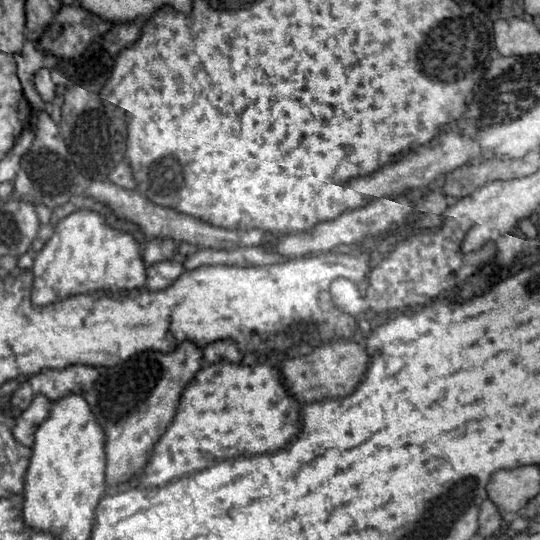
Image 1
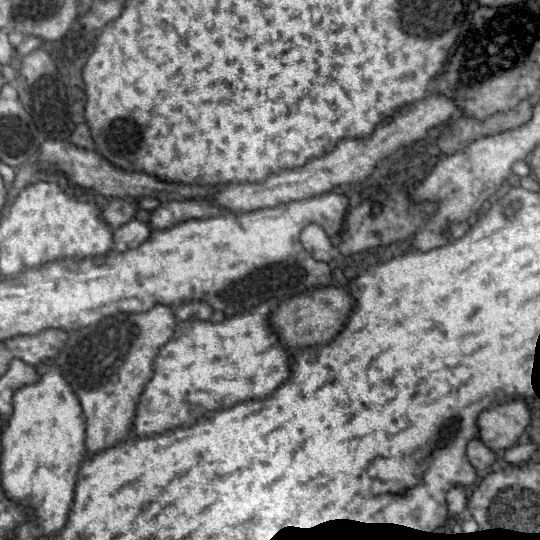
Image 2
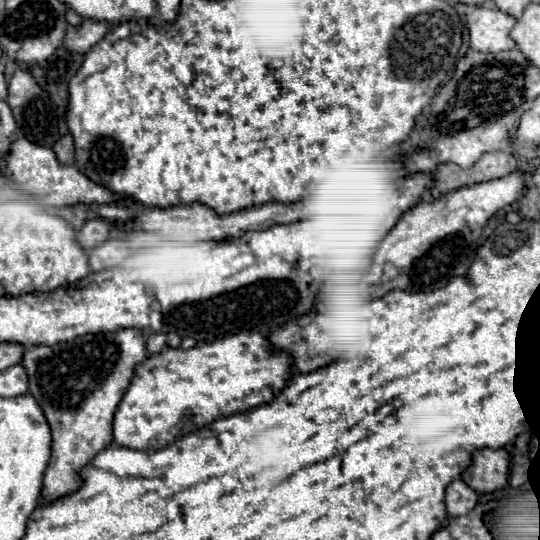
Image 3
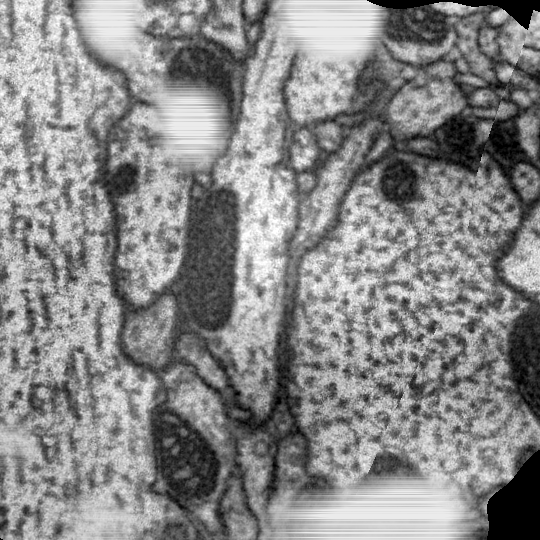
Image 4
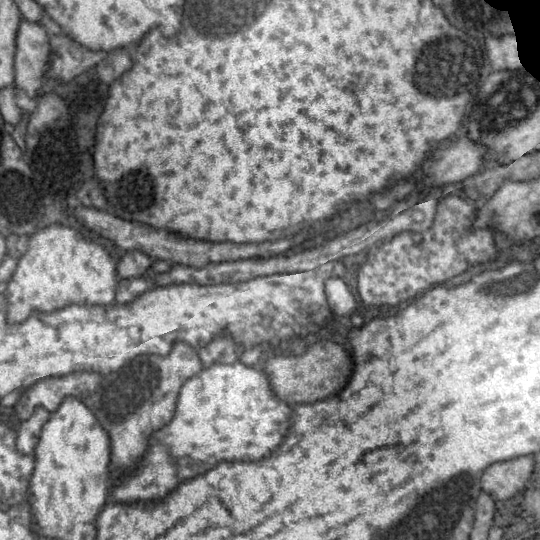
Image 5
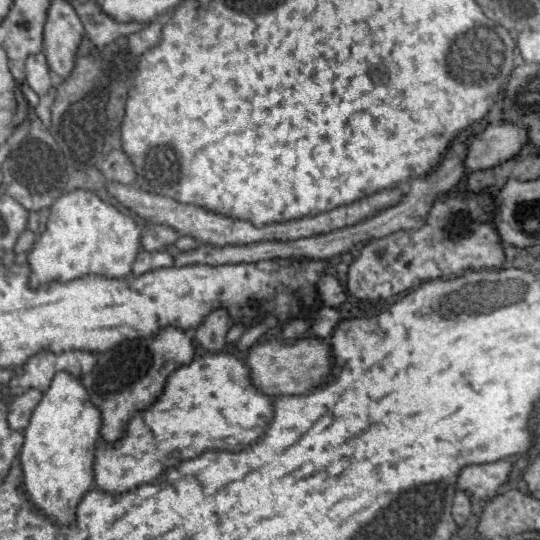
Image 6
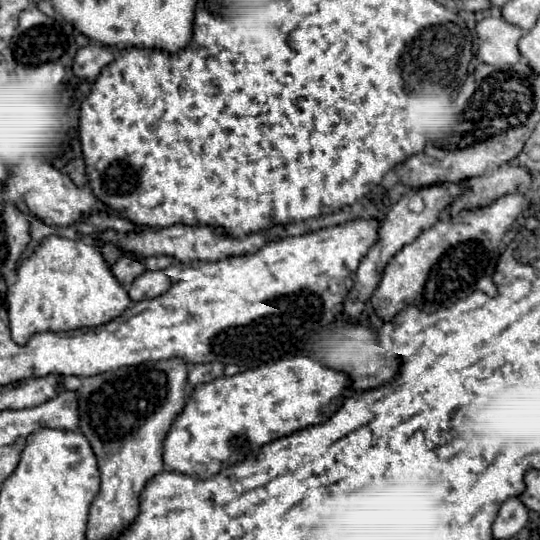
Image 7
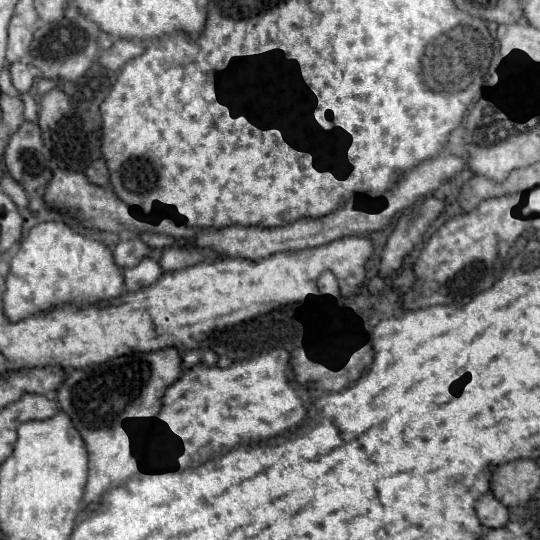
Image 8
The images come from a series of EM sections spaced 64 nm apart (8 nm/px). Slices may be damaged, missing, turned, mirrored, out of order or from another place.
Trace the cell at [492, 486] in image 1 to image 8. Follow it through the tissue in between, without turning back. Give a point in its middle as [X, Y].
[514, 484]

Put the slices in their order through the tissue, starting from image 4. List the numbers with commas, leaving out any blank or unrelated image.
4, 7, 3, 8, 2, 1, 5, 6

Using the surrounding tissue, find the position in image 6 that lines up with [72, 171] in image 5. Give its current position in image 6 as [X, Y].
[94, 144]

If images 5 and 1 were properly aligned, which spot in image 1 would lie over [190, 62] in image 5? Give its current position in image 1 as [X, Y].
[202, 33]

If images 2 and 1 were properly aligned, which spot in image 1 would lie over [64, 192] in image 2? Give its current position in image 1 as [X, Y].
[96, 232]

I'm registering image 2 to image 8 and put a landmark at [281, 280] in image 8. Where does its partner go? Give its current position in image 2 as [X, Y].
[266, 236]

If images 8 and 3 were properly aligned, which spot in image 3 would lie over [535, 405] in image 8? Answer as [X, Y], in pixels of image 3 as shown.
[501, 391]

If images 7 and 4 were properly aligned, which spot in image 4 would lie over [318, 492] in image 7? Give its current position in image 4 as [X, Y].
[51, 227]

